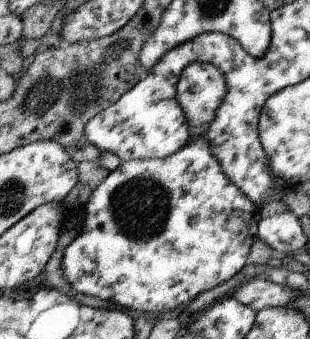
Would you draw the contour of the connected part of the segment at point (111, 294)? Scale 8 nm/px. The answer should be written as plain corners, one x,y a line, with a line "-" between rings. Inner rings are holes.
193,62
185,67
179,78
177,85
177,100
186,116
186,123
190,124
190,141
186,143
178,152
170,155
169,158
143,158
140,160
131,160
130,162
121,162
120,165
103,179
103,181
93,190
90,200
84,207
85,219
82,223
82,230
78,237
64,249
62,257
62,272
70,289
73,293
83,293
91,297
99,297
103,301
111,301
115,307
125,309
132,314
159,315
161,313
174,309
175,315
184,317
187,313
186,307
193,301
197,295
211,289
234,275
237,275
247,264
249,252
253,242
258,239
258,223
261,221
257,207
253,205
250,197
245,195
242,189
231,181
225,175
222,164
211,151
210,143
204,134
210,128
213,118
216,115
216,109
222,104
225,96
228,94
228,85
226,75
215,64
207,62

